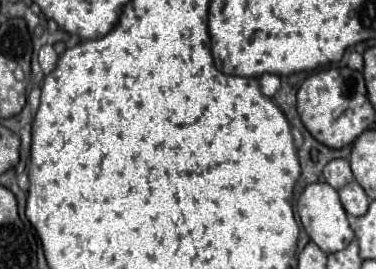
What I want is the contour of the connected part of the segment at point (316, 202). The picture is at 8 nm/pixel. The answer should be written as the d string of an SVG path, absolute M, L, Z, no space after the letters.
M312 183L308 185L302 195L298 197L298 215L300 215L300 221L306 229L306 233L310 235L310 239L324 251L324 253L336 253L336 251L342 251L352 239L354 239L354 231L350 229L348 225L348 217L346 217L346 211L340 203L340 197L338 197L338 191L334 187L330 187L328 183Z

